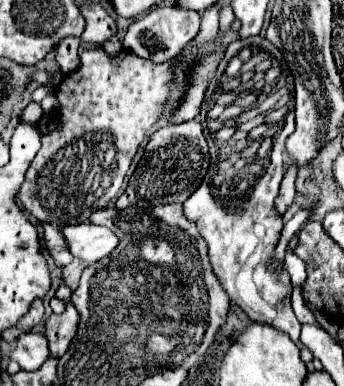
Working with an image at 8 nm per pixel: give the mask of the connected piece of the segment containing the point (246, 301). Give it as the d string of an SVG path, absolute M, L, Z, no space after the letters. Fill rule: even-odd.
M290 103L289 109L284 118L284 128L276 134L268 154L232 154L232 148L224 148L230 142L215 142L210 137L213 131L205 126L204 133L211 155L210 168L198 190L184 202L184 214L198 226L200 234L208 242L212 270L220 280L220 286L228 292L230 300L238 304L250 320L260 320L286 332L298 346L302 361L307 363L314 356L298 340L300 322L290 308L290 274L286 272L284 264L282 272L272 270L276 264L274 250L284 226L282 216L276 214L274 200L284 176L284 142L295 130L294 105ZM248 160L254 160L254 164L248 166Z

